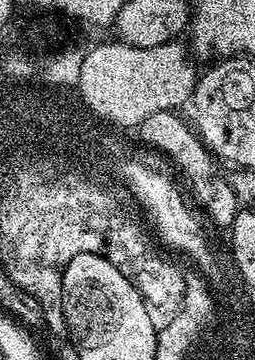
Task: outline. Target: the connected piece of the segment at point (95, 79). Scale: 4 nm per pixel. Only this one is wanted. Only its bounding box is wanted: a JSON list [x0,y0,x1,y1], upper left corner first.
[78,40,198,130]

